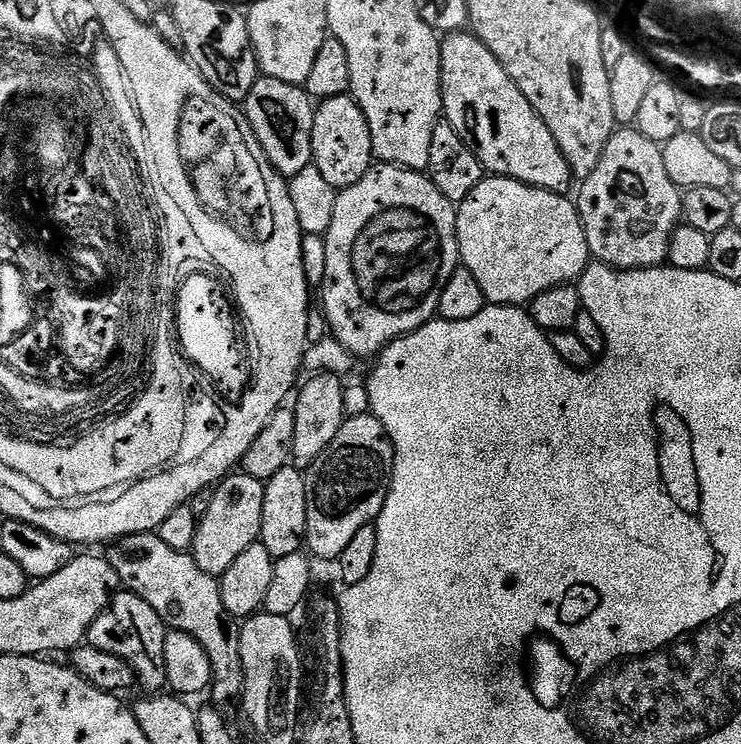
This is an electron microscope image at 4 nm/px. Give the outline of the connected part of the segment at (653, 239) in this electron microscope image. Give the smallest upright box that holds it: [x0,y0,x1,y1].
[574,126,682,268]

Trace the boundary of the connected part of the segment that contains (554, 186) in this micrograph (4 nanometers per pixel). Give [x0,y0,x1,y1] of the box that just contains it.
[440,31,574,193]

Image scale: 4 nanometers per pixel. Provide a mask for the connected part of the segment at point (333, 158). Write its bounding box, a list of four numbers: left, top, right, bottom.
[312,95,373,190]

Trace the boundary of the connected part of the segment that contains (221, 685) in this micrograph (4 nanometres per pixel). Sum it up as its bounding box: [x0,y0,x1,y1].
[108,532,244,718]

